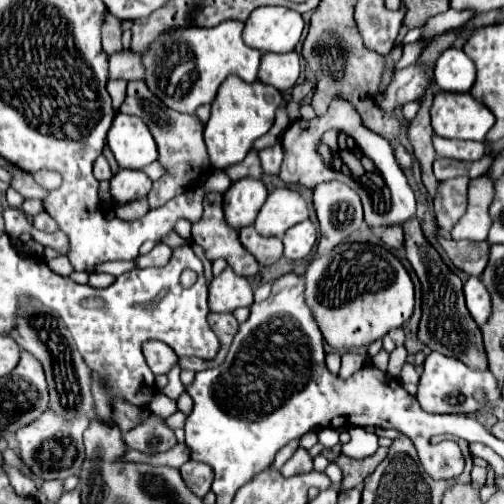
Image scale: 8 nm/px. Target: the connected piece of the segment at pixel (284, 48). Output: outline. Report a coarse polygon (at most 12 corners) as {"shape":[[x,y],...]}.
{"shape":[[259,7],[243,41],[261,53],[295,49],[301,13]]}

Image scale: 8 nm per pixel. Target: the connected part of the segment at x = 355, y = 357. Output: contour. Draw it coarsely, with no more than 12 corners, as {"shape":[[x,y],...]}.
{"shape":[[367,351],[343,353],[339,375],[351,377],[369,359]]}

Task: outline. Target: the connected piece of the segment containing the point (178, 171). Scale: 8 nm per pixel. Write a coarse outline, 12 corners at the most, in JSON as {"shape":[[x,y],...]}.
{"shape":[[129,81],[121,113],[149,127],[165,175],[149,207],[189,185],[189,173],[211,169],[195,115],[171,111],[143,81]]}

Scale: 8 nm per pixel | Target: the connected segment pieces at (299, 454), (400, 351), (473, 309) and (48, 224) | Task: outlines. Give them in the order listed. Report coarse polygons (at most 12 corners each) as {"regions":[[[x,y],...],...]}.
{"regions":[[[299,447],[283,465],[283,477],[309,473],[313,459],[309,451]],[[403,345],[391,351],[389,357],[389,373],[397,377],[407,351]],[[477,277],[463,285],[467,309],[479,327],[491,315],[489,291]],[[45,211],[33,217],[33,225],[45,233],[59,231],[59,225]]]}

